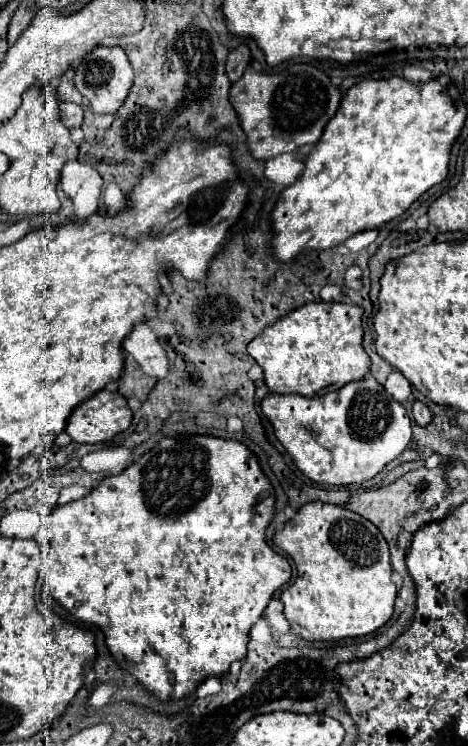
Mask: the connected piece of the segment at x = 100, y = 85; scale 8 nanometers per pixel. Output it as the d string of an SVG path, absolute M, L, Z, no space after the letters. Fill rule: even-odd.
M119 46L95 48L81 60L81 66L75 70L75 86L83 98L87 98L95 114L115 114L133 86L133 68L127 54Z

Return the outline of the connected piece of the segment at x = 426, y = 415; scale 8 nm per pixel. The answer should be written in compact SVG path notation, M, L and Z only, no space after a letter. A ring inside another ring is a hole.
M415 400L415 402L413 402L413 418L417 420L417 424L425 426L425 424L433 418L433 414L429 412L429 408L427 408L427 404L425 404L425 402Z

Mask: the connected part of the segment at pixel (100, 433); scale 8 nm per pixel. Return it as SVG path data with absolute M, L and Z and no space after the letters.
M105 388L75 408L65 432L81 444L109 442L131 426L131 416L125 396Z

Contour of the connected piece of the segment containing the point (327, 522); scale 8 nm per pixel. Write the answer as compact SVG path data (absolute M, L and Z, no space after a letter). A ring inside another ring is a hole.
M309 502L309 504L303 504L303 506L297 510L295 518L289 520L289 522L285 524L285 528L273 536L273 542L275 542L275 546L279 546L281 550L285 550L285 552L291 556L291 560L295 562L295 566L297 566L297 580L295 580L289 588L283 590L281 602L283 602L283 606L285 606L285 610L283 610L285 618L289 620L291 628L293 628L301 638L305 638L305 640L341 640L341 638L365 636L365 634L371 634L371 632L375 632L377 628L381 628L381 626L391 618L393 606L395 606L395 598L397 598L397 586L395 586L395 582L393 582L393 578L391 578L393 568L391 568L391 562L389 562L389 546L387 546L385 538L381 536L379 528L377 528L375 524L371 524L367 518L363 518L363 516L359 516L359 514L347 510L347 508L335 506L335 504Z

